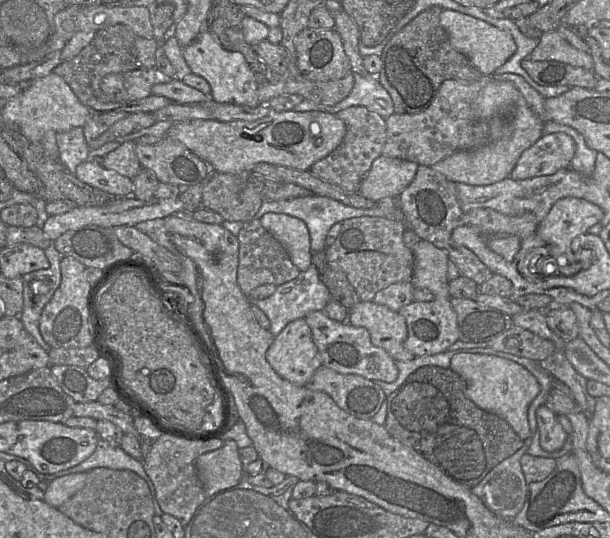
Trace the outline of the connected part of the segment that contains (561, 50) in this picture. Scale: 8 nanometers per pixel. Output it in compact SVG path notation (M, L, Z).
M557 30L543 32L538 45L528 59L533 61L559 61L574 67L594 70L590 53L580 51L565 40Z

